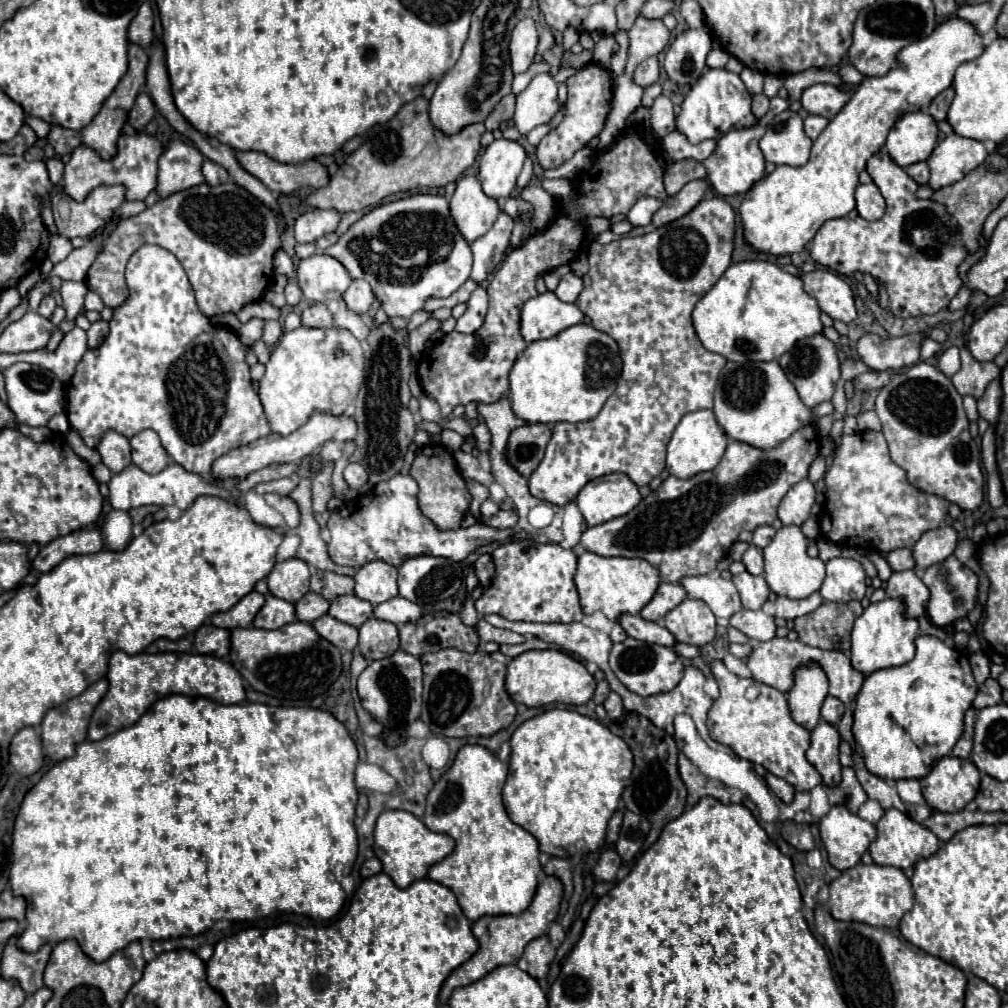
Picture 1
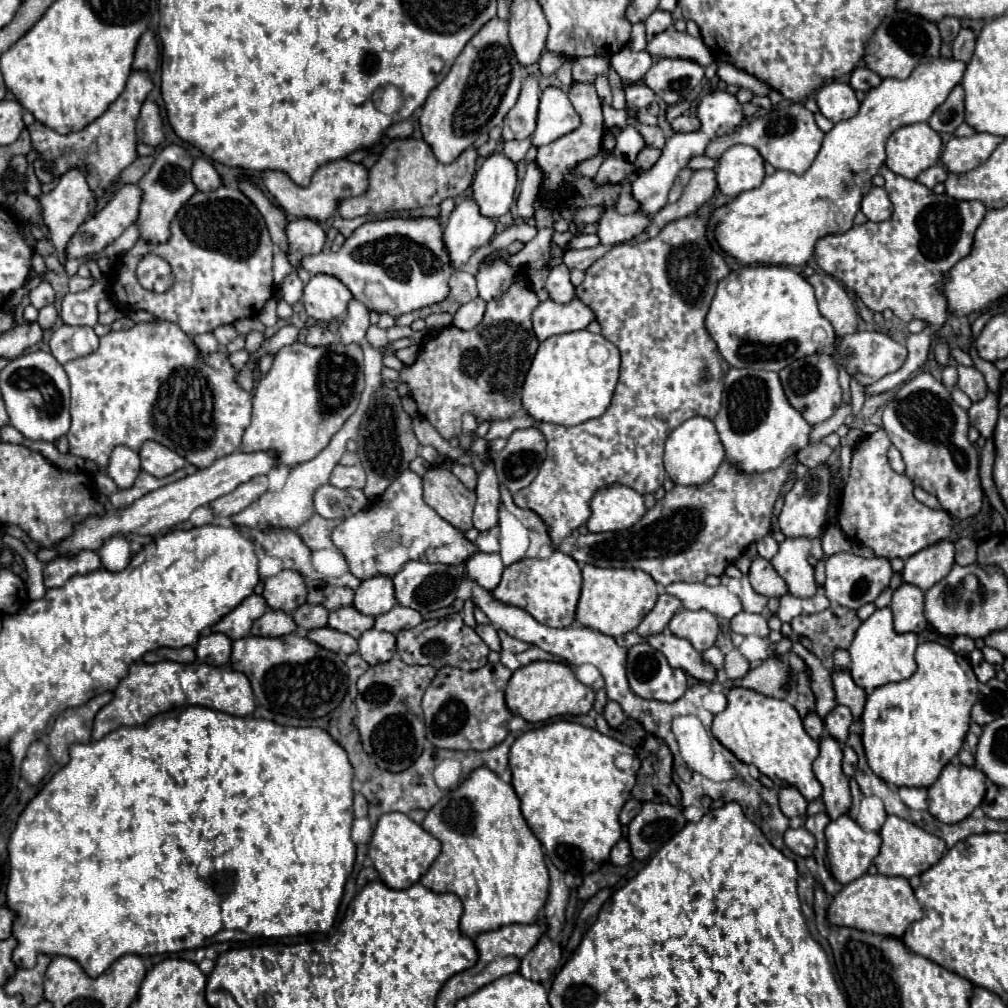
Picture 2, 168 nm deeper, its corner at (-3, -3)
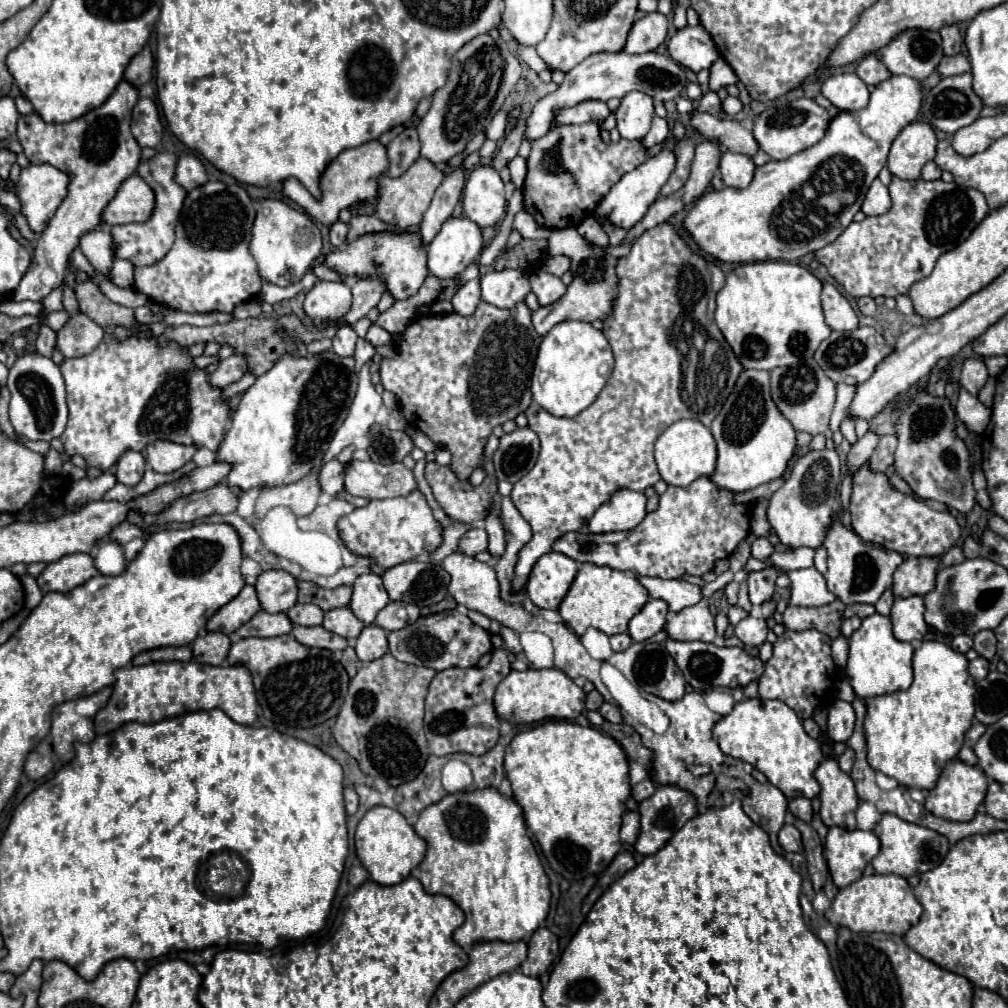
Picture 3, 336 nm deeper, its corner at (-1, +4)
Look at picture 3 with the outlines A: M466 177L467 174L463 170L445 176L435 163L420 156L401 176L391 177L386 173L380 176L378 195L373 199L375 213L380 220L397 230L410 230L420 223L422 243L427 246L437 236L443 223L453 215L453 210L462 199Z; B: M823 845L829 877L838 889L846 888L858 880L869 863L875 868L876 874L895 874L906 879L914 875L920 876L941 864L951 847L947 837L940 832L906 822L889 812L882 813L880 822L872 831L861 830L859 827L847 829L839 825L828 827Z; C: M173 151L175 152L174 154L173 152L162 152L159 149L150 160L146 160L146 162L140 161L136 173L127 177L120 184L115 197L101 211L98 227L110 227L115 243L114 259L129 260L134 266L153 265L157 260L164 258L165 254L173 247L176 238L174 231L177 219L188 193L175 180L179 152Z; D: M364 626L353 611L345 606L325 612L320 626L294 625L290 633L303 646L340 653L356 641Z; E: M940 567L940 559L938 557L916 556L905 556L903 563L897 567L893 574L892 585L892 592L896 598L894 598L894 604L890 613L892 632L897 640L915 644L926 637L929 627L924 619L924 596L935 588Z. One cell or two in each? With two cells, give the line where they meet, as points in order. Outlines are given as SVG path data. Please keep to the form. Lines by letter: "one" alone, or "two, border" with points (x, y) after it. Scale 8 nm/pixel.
A: two, border (446, 176), (433, 193), (420, 223)
B: two, border (872, 830), (879, 842), (879, 850), (871, 862)
C: two, border (135, 173), (152, 189), (154, 205), (151, 213), (143, 221), (122, 223), (110, 227)
D: two, border (322, 625), (337, 634), (352, 642)
E: two, border (896, 597), (914, 594), (923, 597)

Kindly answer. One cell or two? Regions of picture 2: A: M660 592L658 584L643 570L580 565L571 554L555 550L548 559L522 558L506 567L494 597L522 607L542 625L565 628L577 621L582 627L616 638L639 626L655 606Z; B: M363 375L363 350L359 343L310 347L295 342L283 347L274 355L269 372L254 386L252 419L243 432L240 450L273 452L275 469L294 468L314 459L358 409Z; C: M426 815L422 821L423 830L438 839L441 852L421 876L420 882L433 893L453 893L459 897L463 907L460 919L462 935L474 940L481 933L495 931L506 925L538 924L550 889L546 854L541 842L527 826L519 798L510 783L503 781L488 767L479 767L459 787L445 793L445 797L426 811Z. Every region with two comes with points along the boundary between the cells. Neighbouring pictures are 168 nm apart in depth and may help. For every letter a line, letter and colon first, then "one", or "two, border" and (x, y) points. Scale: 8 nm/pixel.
A: two, border (581, 565), (580, 592), (574, 609), (575, 620)
B: one
C: one

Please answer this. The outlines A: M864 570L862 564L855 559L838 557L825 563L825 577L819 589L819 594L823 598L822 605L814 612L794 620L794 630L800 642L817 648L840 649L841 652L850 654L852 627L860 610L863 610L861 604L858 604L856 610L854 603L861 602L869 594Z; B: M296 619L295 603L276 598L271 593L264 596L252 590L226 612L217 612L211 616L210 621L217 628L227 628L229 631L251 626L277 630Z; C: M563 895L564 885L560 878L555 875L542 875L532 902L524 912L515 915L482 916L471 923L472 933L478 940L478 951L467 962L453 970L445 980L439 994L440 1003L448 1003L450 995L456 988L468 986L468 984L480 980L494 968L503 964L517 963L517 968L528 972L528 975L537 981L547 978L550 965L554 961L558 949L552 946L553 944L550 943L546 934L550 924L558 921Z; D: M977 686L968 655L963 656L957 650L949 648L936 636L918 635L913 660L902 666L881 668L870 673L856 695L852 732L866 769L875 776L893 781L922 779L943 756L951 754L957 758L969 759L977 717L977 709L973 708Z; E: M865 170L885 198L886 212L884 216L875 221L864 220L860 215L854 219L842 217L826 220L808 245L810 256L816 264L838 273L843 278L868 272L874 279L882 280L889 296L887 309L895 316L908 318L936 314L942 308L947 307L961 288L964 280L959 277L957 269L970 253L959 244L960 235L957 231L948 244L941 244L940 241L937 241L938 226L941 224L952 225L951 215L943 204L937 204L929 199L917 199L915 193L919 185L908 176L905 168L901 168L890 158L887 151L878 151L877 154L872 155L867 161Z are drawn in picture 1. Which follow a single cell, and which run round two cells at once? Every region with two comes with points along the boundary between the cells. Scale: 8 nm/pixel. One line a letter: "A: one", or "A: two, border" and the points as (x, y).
A: two, border (823, 601), (828, 600), (838, 603), (854, 602)
B: two, border (265, 596), (264, 602), (252, 620), (252, 625)
C: two, border (545, 935), (534, 937), (525, 946), (517, 962)
D: two, border (972, 707), (964, 713), (963, 729), (950, 753)
E: one

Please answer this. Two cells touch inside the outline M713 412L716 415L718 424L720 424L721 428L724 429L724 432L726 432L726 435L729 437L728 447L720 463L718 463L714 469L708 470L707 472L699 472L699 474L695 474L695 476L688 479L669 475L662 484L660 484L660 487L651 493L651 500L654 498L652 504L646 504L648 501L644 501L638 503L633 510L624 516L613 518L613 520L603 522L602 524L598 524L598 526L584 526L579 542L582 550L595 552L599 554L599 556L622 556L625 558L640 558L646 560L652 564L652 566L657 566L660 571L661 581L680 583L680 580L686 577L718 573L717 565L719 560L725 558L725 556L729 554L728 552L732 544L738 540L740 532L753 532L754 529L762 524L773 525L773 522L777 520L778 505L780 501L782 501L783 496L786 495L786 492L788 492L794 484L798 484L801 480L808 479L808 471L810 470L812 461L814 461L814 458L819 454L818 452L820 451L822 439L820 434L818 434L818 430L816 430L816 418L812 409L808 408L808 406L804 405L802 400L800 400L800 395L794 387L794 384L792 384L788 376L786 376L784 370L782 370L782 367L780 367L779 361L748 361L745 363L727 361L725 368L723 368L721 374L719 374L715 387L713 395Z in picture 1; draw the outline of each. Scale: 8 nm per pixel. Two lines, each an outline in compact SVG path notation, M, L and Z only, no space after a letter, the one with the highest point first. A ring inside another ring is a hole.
M727 361L721 370L713 395L713 412L729 439L768 450L790 437L805 424L816 422L812 409L800 400L794 384L779 361Z
M815 423L805 424L786 440L768 450L729 439L724 455L714 469L699 472L688 479L669 475L660 487L651 493L651 500L654 498L652 504L646 504L648 501L644 501L624 516L613 518L598 526L584 526L579 542L580 548L595 552L599 556L646 560L652 566L657 566L663 582L680 583L680 580L686 577L718 573L719 560L729 554L740 532L753 532L758 526L773 525L777 520L778 505L786 492L794 484L808 479L812 461L820 451L821 440Z

